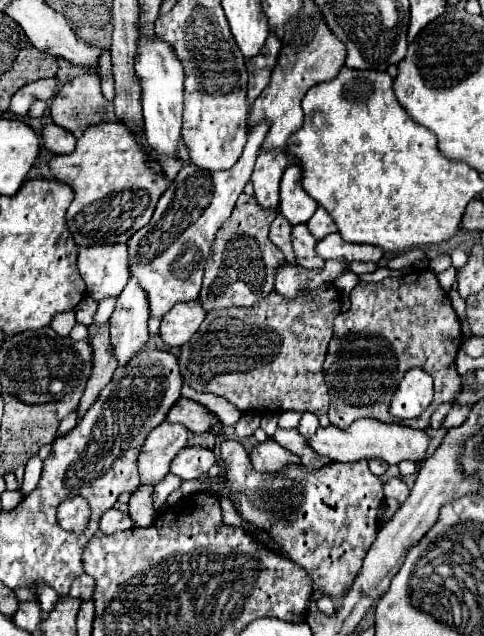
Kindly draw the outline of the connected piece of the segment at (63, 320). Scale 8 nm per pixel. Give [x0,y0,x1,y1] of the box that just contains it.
[50,311,76,335]

